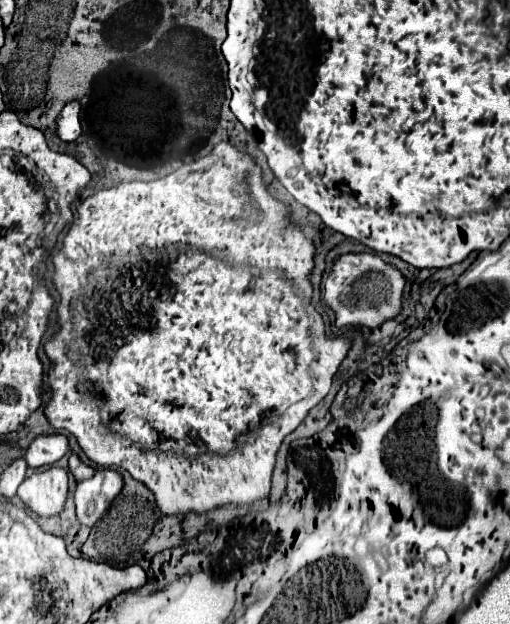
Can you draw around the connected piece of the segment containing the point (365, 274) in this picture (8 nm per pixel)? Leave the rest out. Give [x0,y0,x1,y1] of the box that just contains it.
[325,254,405,326]

